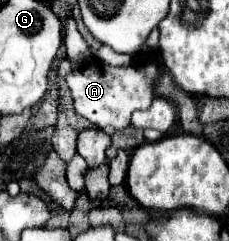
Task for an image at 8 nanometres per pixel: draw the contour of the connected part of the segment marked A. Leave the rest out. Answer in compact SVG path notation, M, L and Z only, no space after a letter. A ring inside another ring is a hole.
M90 61L86 65L76 67L70 75L64 77L78 115L86 117L90 123L100 127L104 133L114 133L130 125L130 115L136 109L148 109L156 97L154 87L160 77L160 69L156 63L146 63L140 67L110 67L106 63Z

